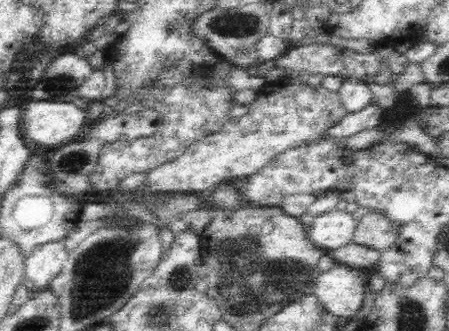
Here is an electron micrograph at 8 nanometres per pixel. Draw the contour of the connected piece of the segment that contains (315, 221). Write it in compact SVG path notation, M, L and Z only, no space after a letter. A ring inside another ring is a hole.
M320 200L306 218L307 237L318 248L335 249L348 244L356 227L356 211L344 201Z

